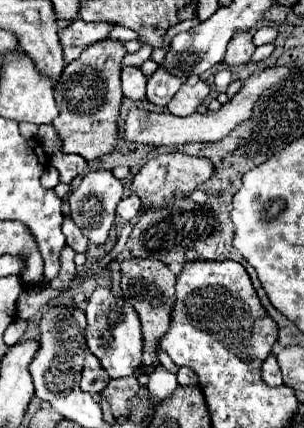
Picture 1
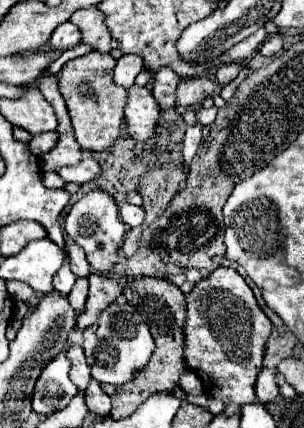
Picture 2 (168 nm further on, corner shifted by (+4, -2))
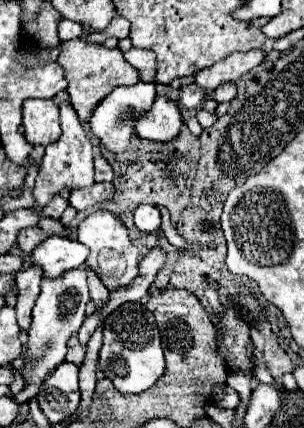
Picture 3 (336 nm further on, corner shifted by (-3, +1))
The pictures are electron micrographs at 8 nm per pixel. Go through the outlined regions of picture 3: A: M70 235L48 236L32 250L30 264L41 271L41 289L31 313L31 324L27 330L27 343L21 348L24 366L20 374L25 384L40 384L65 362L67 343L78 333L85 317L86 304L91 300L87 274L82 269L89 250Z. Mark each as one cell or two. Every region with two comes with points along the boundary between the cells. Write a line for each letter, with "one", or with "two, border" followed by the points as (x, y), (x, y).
A: two, border (81, 267), (65, 271), (53, 279), (43, 279)

